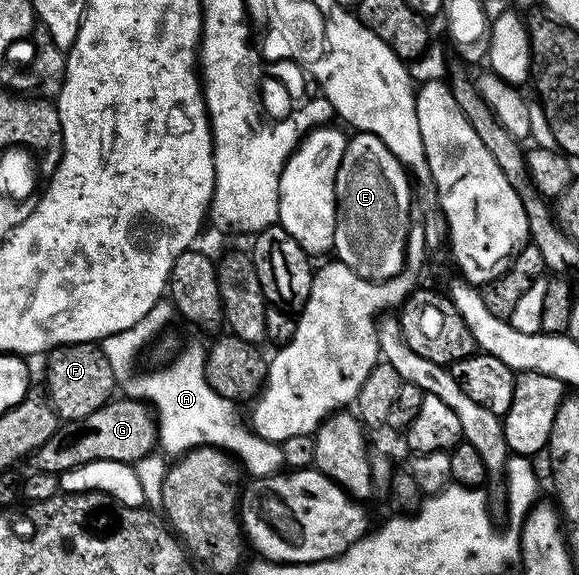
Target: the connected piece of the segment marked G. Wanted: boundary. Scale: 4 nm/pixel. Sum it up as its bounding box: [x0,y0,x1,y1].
[31,395,159,474]

